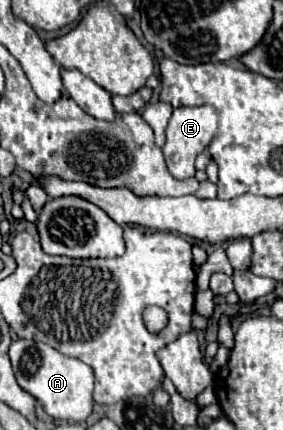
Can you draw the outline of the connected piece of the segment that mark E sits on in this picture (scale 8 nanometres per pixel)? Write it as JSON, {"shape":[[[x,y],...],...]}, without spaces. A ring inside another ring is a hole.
{"shape":[[[202,105],[202,107],[180,107],[174,109],[168,129],[166,129],[166,143],[162,147],[162,153],[166,157],[166,165],[168,171],[172,173],[172,177],[176,179],[188,179],[194,177],[196,169],[194,169],[194,159],[210,145],[214,133],[218,127],[218,113],[214,107]]]}

